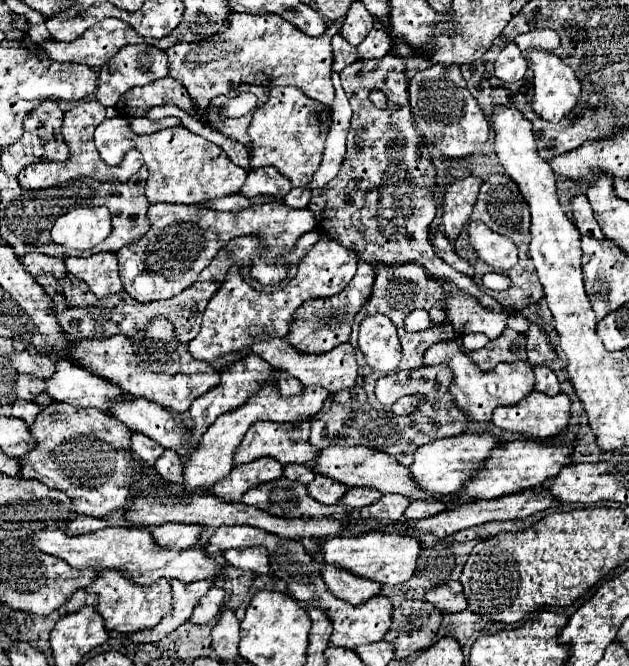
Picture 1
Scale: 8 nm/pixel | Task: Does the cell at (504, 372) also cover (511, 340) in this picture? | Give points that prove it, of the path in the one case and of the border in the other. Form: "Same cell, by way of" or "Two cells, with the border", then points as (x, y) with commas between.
Two cells, with the border (464, 348), (462, 352), (468, 355), (471, 361), (484, 372), (492, 371), (502, 362), (514, 363), (515, 361), (527, 360)

